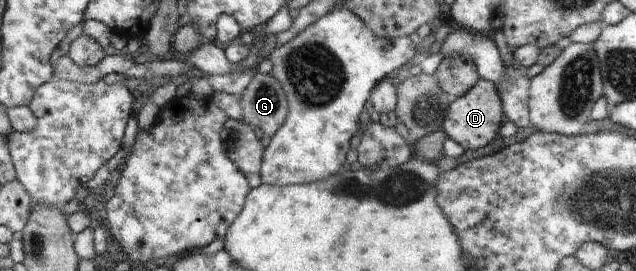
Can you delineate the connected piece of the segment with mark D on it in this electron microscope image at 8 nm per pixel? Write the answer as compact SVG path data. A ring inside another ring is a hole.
M480 80L460 98L453 98L448 113L448 120L444 123L444 132L447 138L453 139L461 145L464 151L481 149L485 145L495 142L499 127L503 123L499 89L489 80Z

